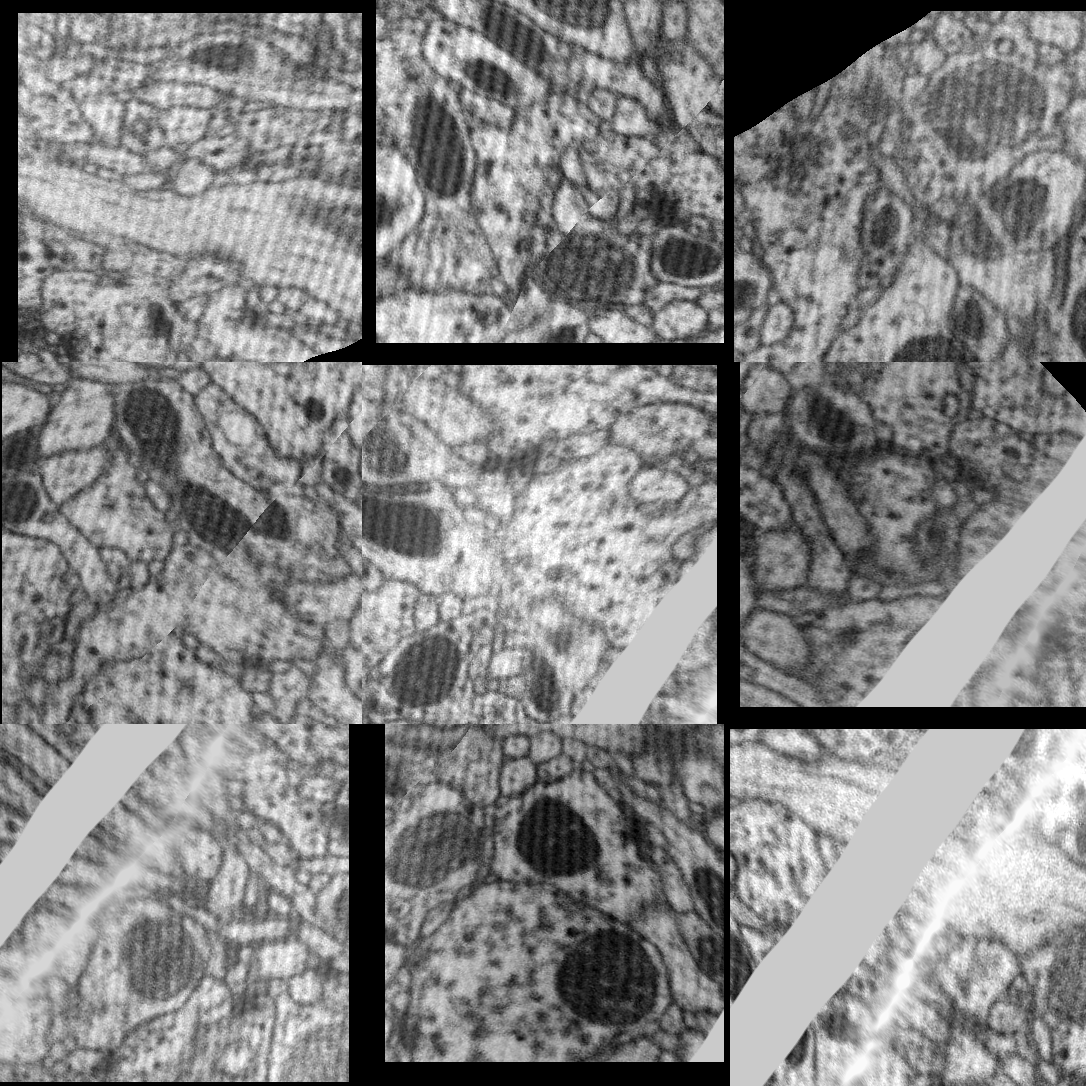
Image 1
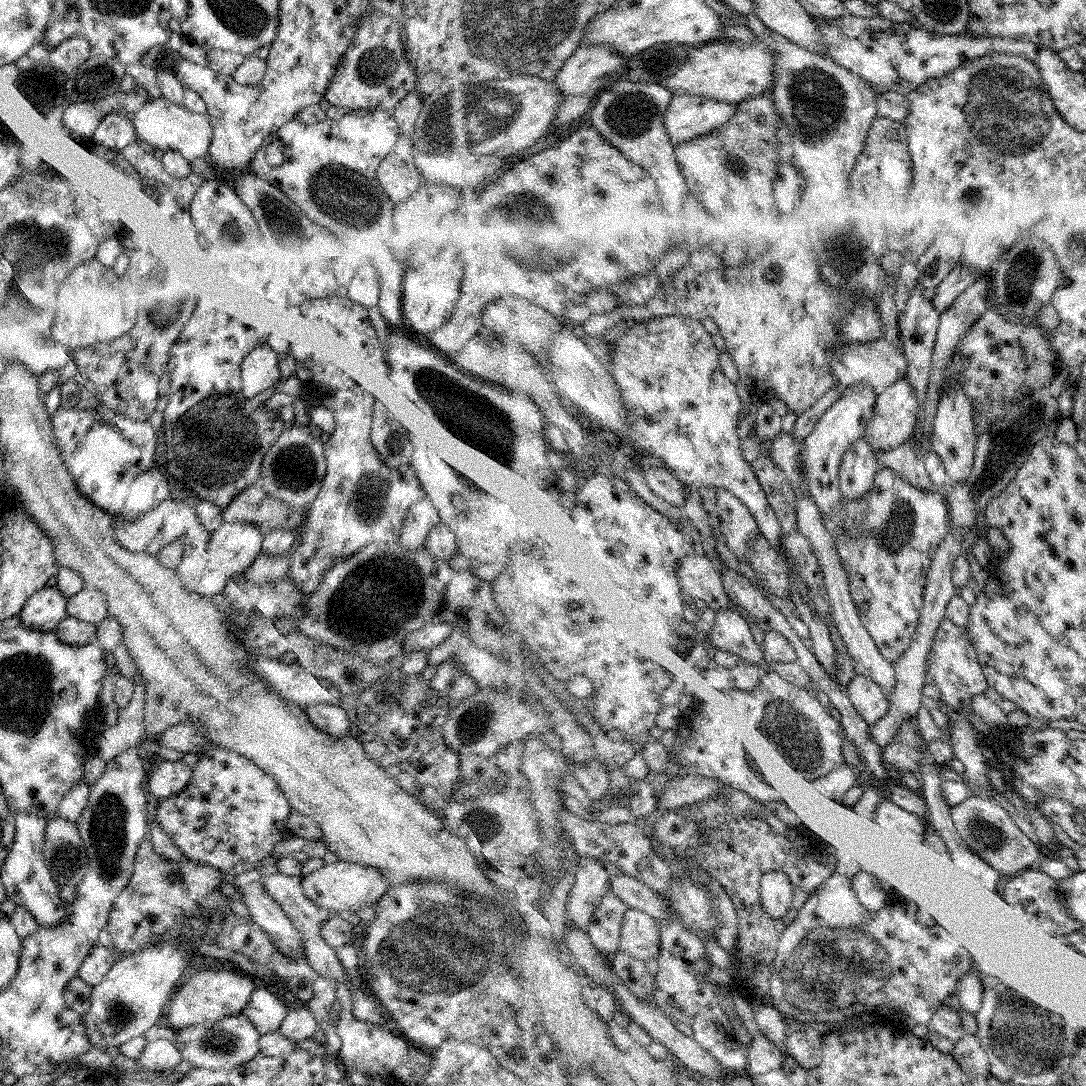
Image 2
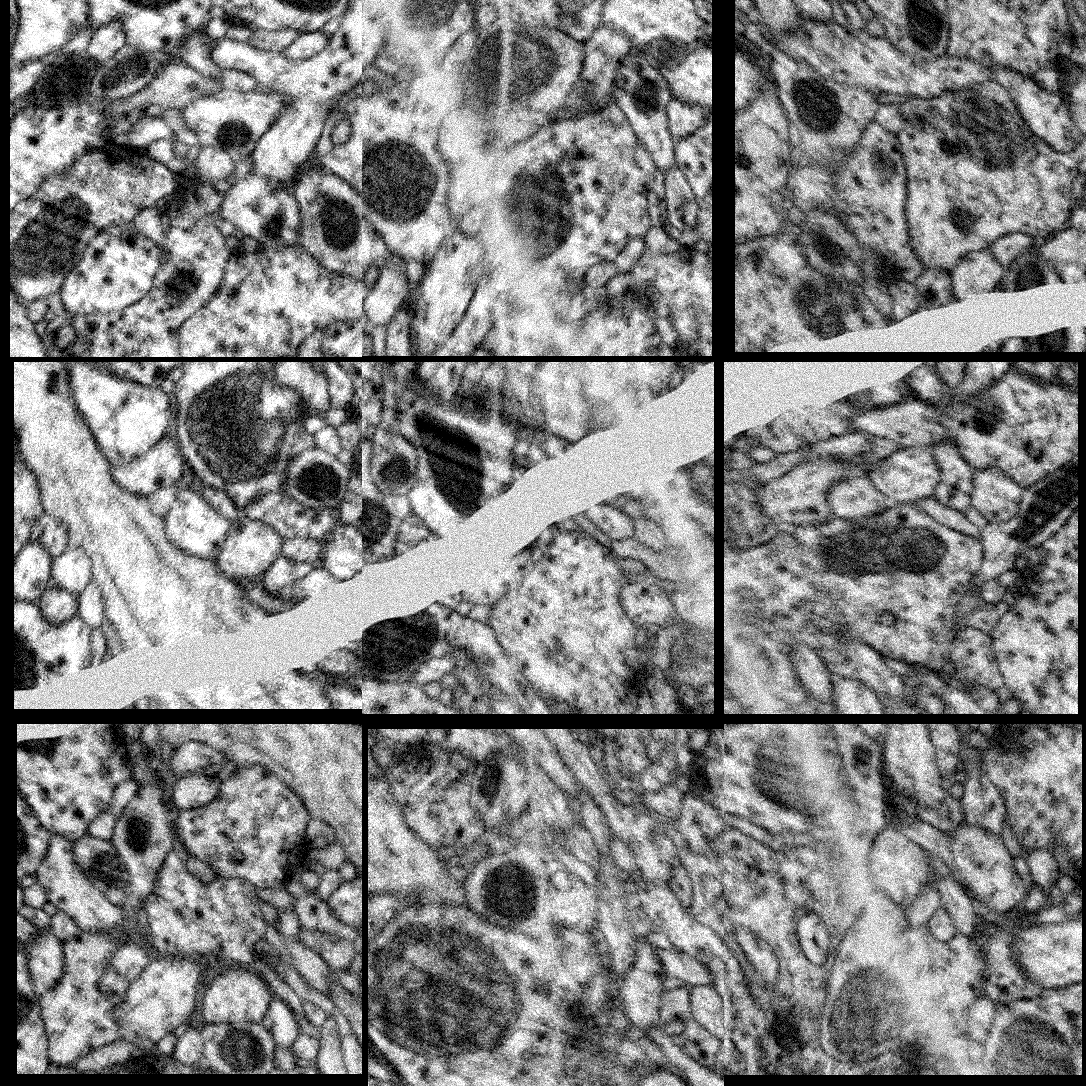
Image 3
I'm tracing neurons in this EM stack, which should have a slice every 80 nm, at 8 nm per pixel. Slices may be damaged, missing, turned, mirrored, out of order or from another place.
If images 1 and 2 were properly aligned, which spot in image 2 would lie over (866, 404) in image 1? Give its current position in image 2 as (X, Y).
(1053, 289)

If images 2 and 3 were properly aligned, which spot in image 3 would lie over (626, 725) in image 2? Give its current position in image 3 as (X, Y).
(631, 779)

